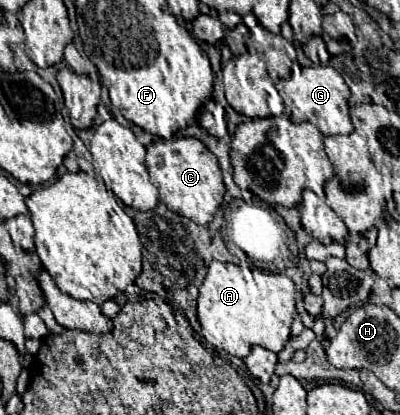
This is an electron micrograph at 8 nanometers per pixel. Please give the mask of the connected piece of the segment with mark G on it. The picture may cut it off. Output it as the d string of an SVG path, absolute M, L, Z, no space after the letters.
M298 62L292 66L292 75L276 84L284 102L284 112L294 123L313 122L325 136L333 134L351 134L353 124L349 120L349 88L343 82L341 74L331 66L313 64L302 67Z

